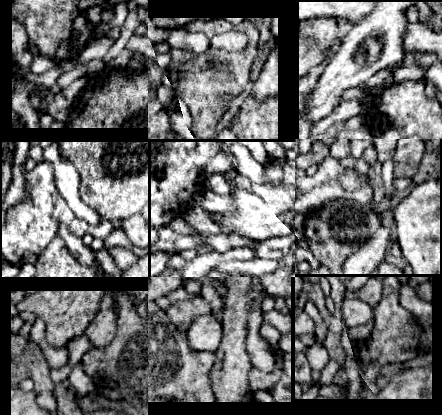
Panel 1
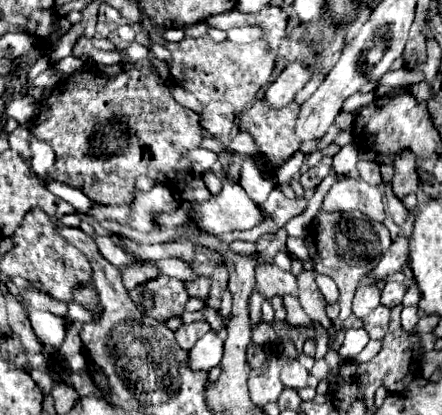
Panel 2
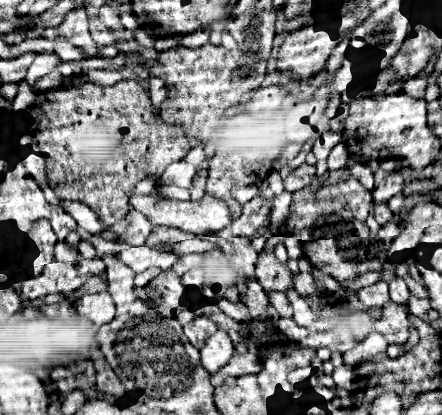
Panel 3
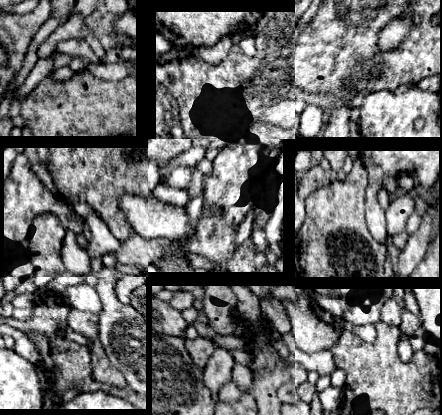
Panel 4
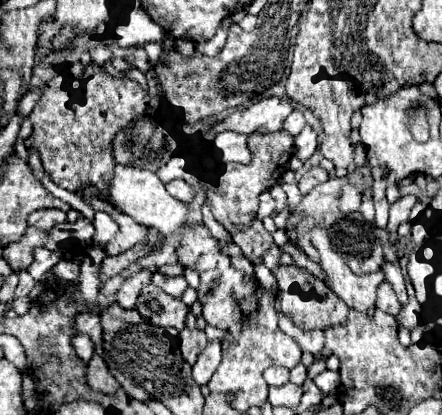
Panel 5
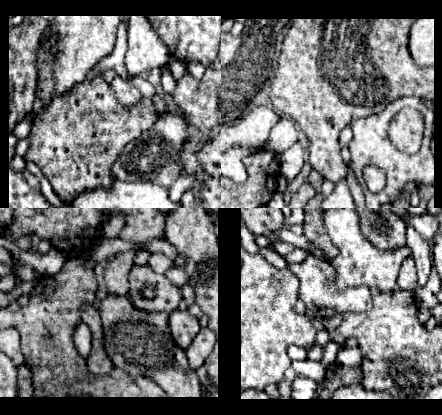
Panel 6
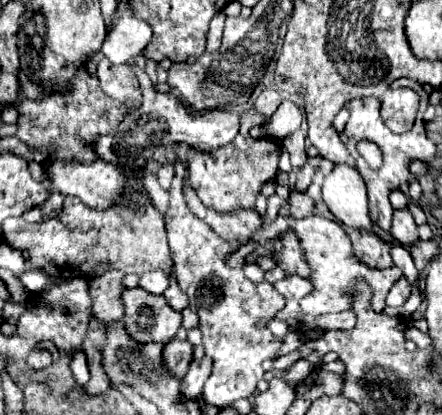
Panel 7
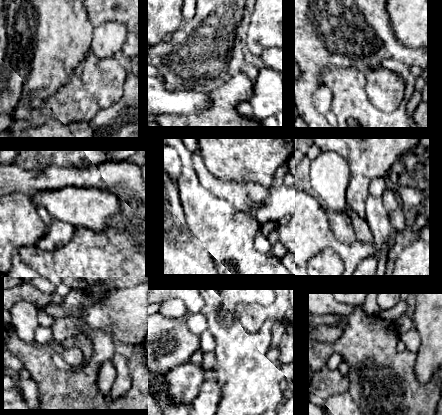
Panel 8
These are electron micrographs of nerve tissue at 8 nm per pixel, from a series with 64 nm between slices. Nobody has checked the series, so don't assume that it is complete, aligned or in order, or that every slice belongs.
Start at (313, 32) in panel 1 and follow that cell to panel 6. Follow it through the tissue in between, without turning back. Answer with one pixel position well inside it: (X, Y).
(215, 156)

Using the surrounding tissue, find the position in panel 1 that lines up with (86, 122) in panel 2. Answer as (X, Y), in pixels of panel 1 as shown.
(115, 123)

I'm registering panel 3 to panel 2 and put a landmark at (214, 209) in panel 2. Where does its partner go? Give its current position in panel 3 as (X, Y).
(195, 211)

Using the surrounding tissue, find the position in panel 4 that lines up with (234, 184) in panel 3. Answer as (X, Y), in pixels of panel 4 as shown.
(240, 172)

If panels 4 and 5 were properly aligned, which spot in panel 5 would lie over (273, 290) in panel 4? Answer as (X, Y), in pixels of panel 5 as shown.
(268, 263)

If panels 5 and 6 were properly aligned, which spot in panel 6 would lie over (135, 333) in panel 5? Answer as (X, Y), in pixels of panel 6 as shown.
(127, 315)

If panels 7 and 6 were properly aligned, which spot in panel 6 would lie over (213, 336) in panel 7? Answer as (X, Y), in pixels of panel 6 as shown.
(212, 316)

